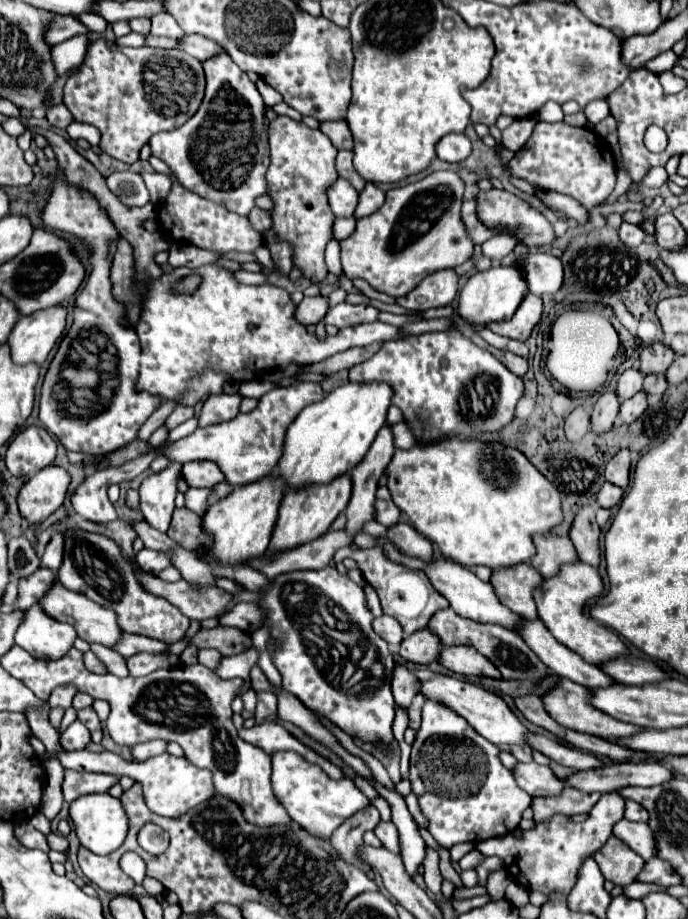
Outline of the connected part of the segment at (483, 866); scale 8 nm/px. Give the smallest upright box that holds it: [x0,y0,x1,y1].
[475,858,503,886]

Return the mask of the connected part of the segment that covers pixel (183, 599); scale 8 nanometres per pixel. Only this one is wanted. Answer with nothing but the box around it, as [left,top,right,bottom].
[133,566,231,622]

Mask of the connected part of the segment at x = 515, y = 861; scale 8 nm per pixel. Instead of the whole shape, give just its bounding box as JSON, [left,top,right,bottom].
[475,794,623,896]

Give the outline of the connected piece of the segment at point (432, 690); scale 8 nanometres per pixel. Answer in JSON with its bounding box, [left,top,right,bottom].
[419,676,531,748]

